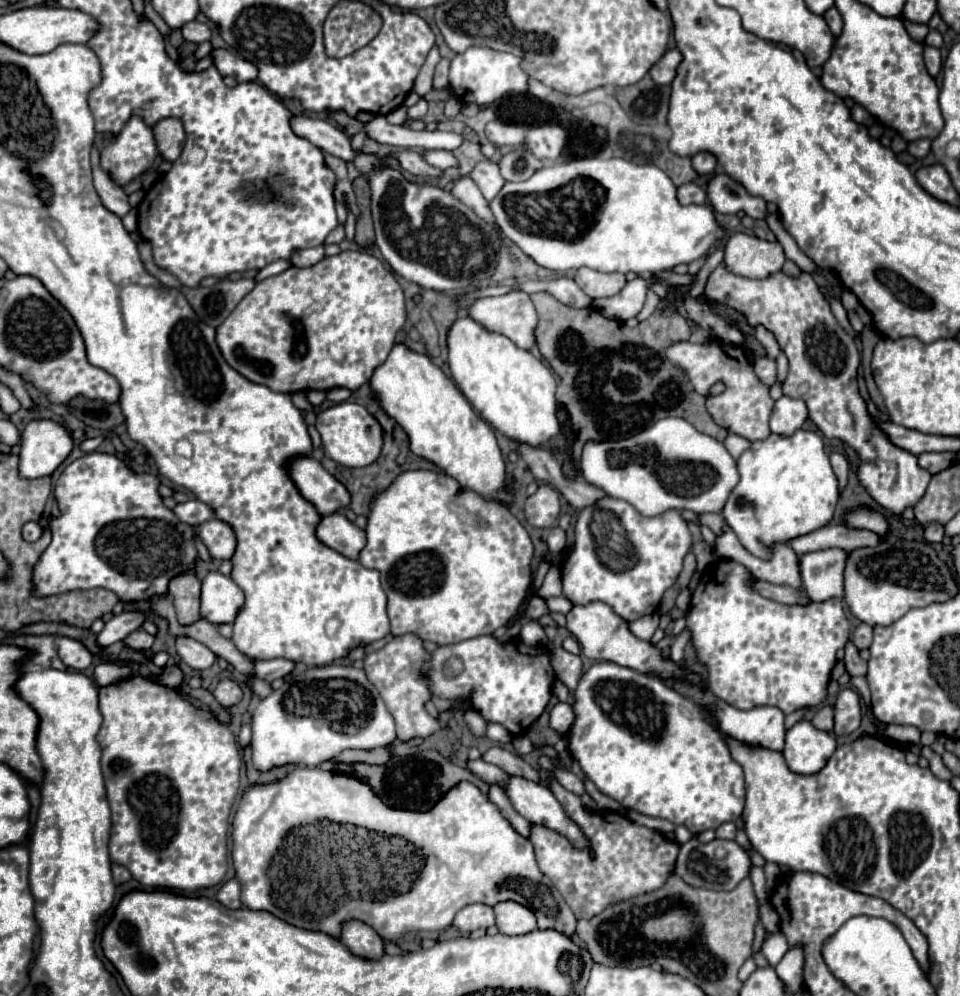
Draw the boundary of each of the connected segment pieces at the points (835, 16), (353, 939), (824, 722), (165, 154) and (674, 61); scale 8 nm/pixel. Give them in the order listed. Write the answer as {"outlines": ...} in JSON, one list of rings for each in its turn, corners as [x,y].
{"outlines":[[[[834,6],[824,12],[824,20],[828,22],[832,34],[834,34],[834,36],[840,36],[840,32],[842,32],[842,16],[840,16],[840,12],[838,12]]],[[[346,922],[340,942],[344,942],[352,954],[366,960],[380,960],[384,956],[384,940],[364,922]]],[[[826,704],[824,708],[820,708],[816,712],[816,716],[812,718],[812,724],[820,730],[826,730],[826,732],[832,732],[834,728],[834,708],[830,704]]],[[[164,118],[158,124],[154,124],[154,136],[158,144],[158,152],[164,160],[174,162],[184,146],[184,126],[178,118]]],[[[674,48],[674,50],[668,50],[650,70],[650,78],[656,82],[656,84],[670,84],[672,78],[676,76],[676,66],[680,64],[680,52]]]]}

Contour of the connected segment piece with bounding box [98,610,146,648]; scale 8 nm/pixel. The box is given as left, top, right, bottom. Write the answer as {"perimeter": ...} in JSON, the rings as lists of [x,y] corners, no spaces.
{"perimeter":[[[132,610],[132,612],[122,612],[118,616],[112,616],[106,622],[104,630],[98,634],[98,644],[106,648],[114,642],[120,642],[134,630],[142,628],[144,622],[146,622],[146,614],[142,610]]]}

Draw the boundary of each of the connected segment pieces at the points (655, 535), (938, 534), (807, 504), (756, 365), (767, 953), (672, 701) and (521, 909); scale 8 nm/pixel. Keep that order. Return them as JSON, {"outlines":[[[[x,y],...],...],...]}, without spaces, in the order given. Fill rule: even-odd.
{"outlines":[[[[602,498],[596,504],[584,508],[576,520],[576,542],[562,568],[562,594],[574,604],[588,604],[594,600],[606,602],[618,616],[634,622],[650,614],[660,604],[664,592],[676,582],[690,544],[692,536],[688,532],[688,524],[678,510],[668,510],[660,516],[648,518],[624,500]]],[[[930,524],[924,530],[924,542],[926,544],[938,544],[938,542],[942,542],[942,538],[944,538],[944,528],[940,524]]],[[[796,430],[792,438],[770,434],[738,458],[740,482],[728,496],[722,516],[742,546],[758,556],[772,558],[774,544],[786,544],[798,536],[824,528],[838,504],[838,482],[820,436],[812,430]]],[[[766,356],[757,358],[753,363],[753,369],[761,382],[769,387],[776,382],[777,367],[774,360],[770,360]]],[[[782,932],[766,934],[764,944],[762,944],[762,954],[770,962],[770,966],[776,966],[786,952],[788,952],[788,940]]],[[[596,662],[586,670],[572,692],[574,722],[568,730],[568,752],[596,788],[624,808],[686,826],[692,834],[734,822],[744,810],[744,772],[730,758],[726,742],[710,726],[700,706],[684,698],[662,680],[622,668],[614,662]]],[[[514,900],[498,902],[494,906],[494,912],[496,912],[496,926],[502,934],[518,936],[528,934],[536,928],[536,916],[532,914],[532,910]]]]}

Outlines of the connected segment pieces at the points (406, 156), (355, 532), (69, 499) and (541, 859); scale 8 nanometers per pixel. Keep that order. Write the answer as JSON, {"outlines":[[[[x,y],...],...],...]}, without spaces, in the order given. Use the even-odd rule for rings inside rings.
{"outlines":[[[[402,152],[398,154],[398,160],[400,160],[400,166],[402,170],[408,170],[408,172],[414,172],[414,174],[422,174],[426,178],[436,178],[440,176],[440,170],[432,168],[430,164],[424,162],[424,158],[416,152]]],[[[342,512],[322,516],[322,520],[316,526],[316,538],[328,548],[352,560],[358,558],[358,552],[364,548],[366,542],[364,530],[356,528]]],[[[90,452],[70,462],[60,474],[54,496],[58,500],[60,516],[50,520],[52,542],[42,552],[32,572],[36,596],[52,596],[70,590],[106,588],[122,602],[150,600],[168,594],[172,578],[186,574],[198,562],[192,526],[180,522],[176,514],[164,506],[158,492],[160,480],[152,474],[134,474],[114,454]]],[[[556,780],[550,784],[550,790],[564,806],[566,814],[584,830],[594,848],[594,856],[590,856],[586,850],[572,848],[570,842],[554,830],[548,830],[546,826],[532,826],[530,842],[536,850],[538,868],[554,882],[576,918],[592,918],[592,914],[600,914],[600,910],[612,902],[656,890],[666,882],[668,874],[672,874],[680,848],[678,842],[670,842],[658,830],[638,826],[618,812],[600,814],[584,810],[580,796],[568,792]]]]}

